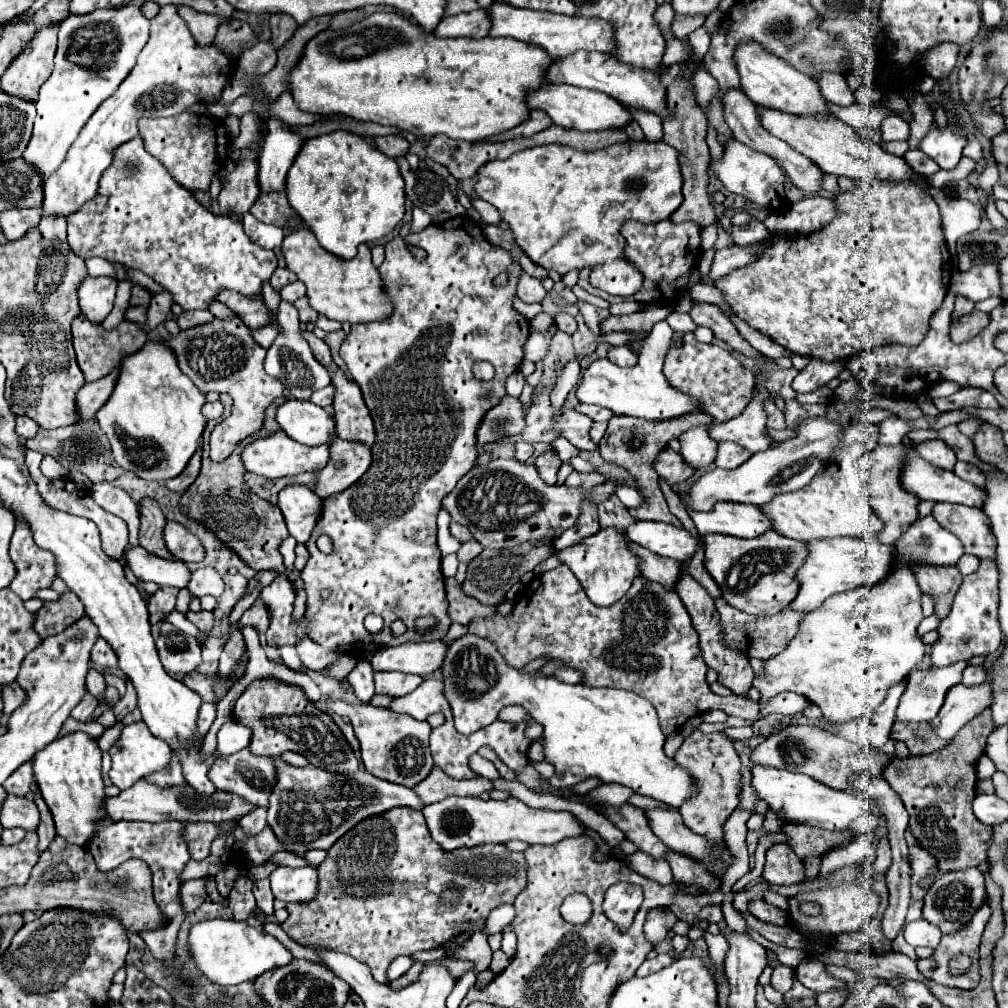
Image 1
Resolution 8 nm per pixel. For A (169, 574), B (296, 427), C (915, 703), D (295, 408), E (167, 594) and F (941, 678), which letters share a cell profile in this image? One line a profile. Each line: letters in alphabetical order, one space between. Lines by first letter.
A
B D
C F
E

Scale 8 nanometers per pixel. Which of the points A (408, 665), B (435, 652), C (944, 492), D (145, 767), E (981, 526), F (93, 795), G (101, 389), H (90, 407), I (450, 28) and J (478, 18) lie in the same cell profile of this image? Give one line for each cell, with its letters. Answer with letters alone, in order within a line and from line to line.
A B
C
D
E
F
G H
I J

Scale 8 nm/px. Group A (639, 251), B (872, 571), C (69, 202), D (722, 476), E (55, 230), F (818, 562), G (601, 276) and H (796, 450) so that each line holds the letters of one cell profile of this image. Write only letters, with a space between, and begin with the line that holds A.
A
B F
C
D H
E
G

